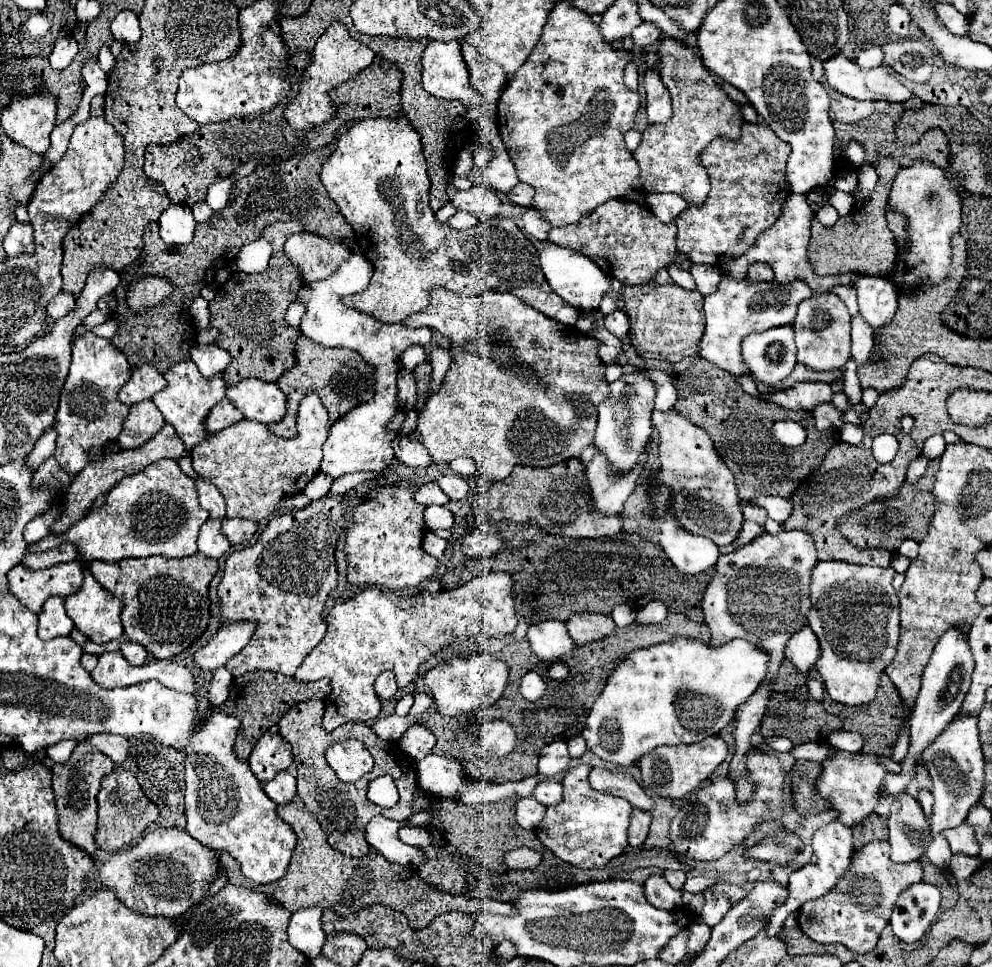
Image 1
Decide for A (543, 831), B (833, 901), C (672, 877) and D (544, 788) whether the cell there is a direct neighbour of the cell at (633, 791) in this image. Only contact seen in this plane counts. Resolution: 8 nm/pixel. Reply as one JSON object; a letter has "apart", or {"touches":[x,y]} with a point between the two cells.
{"A":{"touches":[607,792]},"B":"apart","C":"apart","D":"apart"}

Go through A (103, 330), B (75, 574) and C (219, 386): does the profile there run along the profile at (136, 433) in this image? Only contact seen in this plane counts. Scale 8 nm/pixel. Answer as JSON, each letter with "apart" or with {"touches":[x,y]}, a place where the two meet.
{"A":"apart","B":"apart","C":{"touches":[159,410]}}

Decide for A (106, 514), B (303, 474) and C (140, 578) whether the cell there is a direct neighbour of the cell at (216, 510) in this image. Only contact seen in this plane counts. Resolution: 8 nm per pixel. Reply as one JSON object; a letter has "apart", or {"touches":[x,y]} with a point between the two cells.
{"A":{"touches":[198,498]},"B":{"touches":[218,490]},"C":"apart"}

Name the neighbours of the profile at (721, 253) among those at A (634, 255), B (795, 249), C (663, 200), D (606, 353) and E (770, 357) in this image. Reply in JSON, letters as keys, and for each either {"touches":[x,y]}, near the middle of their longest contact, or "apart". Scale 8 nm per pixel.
{"A":{"touches":[675,242]},"B":{"touches":[759,234]},"C":{"touches":[681,212]},"D":"apart","E":"apart"}

